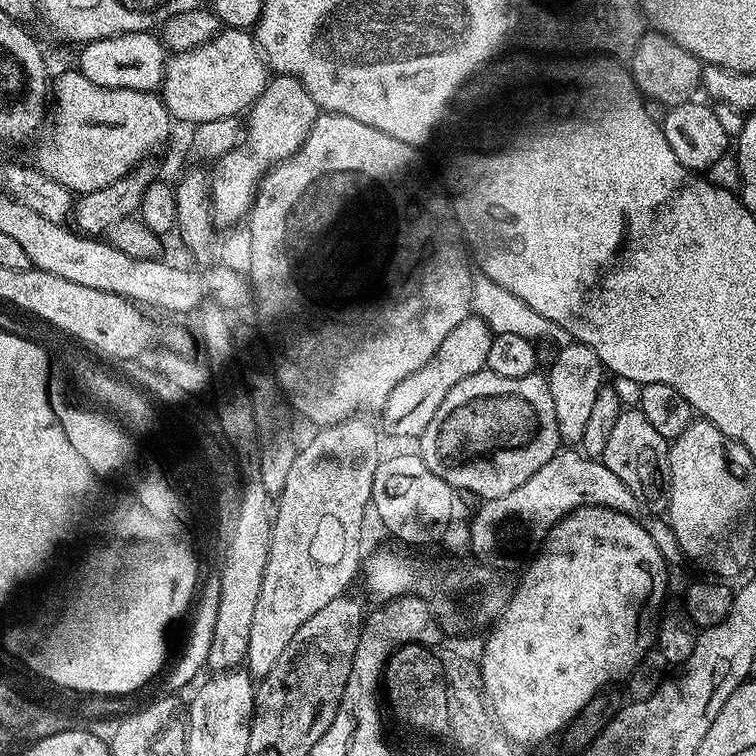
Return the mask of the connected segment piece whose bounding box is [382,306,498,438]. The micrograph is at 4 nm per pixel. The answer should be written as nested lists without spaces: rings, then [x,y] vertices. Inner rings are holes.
[[[478,306],[466,309],[462,318],[458,318],[458,322],[454,322],[454,326],[446,330],[430,362],[426,362],[426,366],[422,366],[422,370],[418,370],[418,374],[414,374],[414,378],[410,378],[408,385],[398,394],[384,400],[382,413],[384,412],[385,426],[396,436],[419,438],[422,430],[430,426],[430,418],[434,418],[438,406],[442,406],[442,401],[446,399],[446,388],[456,378],[487,369],[490,349],[494,347],[494,338],[497,334],[496,326]]]

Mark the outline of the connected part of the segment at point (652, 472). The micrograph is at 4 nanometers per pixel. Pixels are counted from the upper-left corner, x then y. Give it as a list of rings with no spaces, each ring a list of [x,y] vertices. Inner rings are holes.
[[[625,407],[618,414],[618,422],[614,422],[614,431],[610,433],[602,457],[604,465],[610,470],[614,470],[614,474],[618,474],[618,478],[622,478],[622,486],[626,486],[626,490],[630,490],[630,494],[634,494],[634,498],[638,498],[641,509],[652,514],[663,513],[668,507],[668,495],[670,494],[668,445],[669,441],[664,440],[662,434],[658,434],[658,430],[654,430],[654,426],[650,426],[646,414],[642,414],[639,407]]]

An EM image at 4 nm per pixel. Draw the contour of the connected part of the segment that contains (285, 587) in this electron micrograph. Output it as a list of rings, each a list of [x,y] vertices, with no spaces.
[[[357,414],[337,424],[325,424],[308,441],[303,441],[294,463],[286,477],[286,486],[275,501],[272,521],[276,526],[270,538],[270,554],[262,574],[262,590],[258,590],[258,603],[254,605],[254,618],[250,625],[250,646],[246,646],[244,664],[249,676],[262,678],[274,670],[278,658],[290,646],[290,641],[302,625],[318,614],[334,598],[349,591],[352,579],[362,572],[360,543],[364,540],[364,515],[369,515],[372,502],[374,470],[382,459],[380,436],[367,420],[367,415]]]

